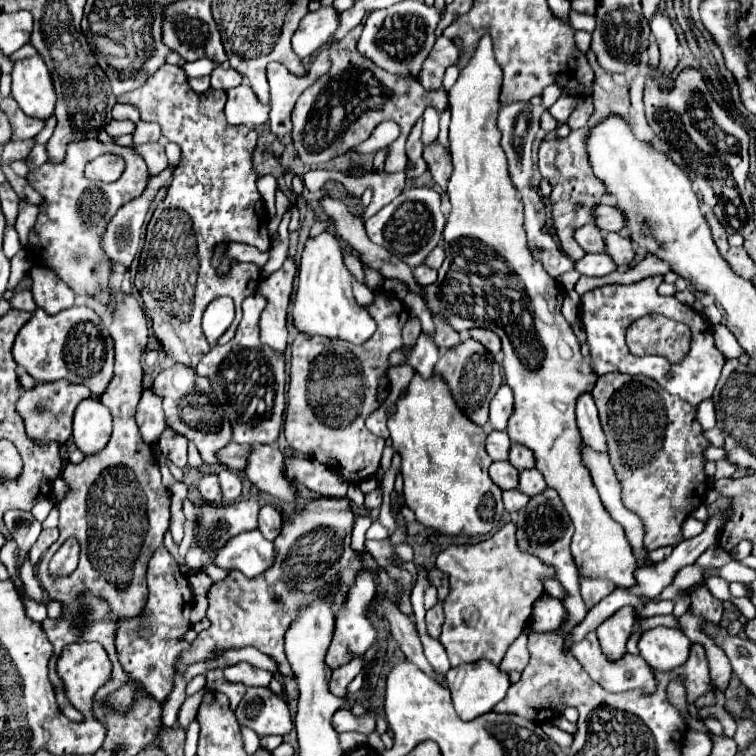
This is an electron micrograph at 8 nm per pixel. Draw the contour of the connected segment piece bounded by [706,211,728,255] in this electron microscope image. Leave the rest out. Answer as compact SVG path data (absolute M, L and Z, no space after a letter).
M708 211L708 213L706 213L706 219L708 219L708 223L710 223L710 229L712 229L712 237L714 237L714 243L716 243L718 251L724 255L724 253L728 251L728 241L726 241L728 233L726 233L726 229L722 227L722 223L716 219L716 215L714 215L712 211Z

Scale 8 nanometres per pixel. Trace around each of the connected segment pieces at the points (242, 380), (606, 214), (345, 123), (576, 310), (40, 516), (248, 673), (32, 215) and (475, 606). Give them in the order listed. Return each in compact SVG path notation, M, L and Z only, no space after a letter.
M250 295L250 299L242 303L244 317L236 329L234 339L226 345L216 345L216 349L210 349L196 365L196 373L210 379L210 385L224 407L224 415L232 423L232 439L246 447L262 443L272 445L278 439L286 405L284 355L272 349L264 349L260 341L258 319L264 307L264 295Z
M612 205L592 207L592 223L602 231L620 231L624 227L624 215Z
M362 25L350 31L350 35L346 35L342 43L334 43L334 47L330 47L332 65L328 73L318 77L300 95L292 111L292 113L318 113L318 153L310 153L312 145L306 145L300 133L294 133L292 139L300 159L308 165L316 165L316 163L326 163L336 155L342 155L348 149L356 147L358 143L366 141L372 135L374 127L378 127L386 119L392 119L400 125L400 137L392 141L388 147L389 153L385 160L384 171L401 172L406 169L408 163L404 143L408 139L410 129L422 117L426 107L434 107L438 113L444 113L448 109L448 99L442 87L436 91L426 91L418 81L390 75L388 71L382 71L378 65L374 65L370 59L362 57L356 49L360 33L362 33Z
M570 291L564 299L564 307L562 307L562 313L566 317L566 321L570 325L578 323L578 317L580 317L580 295L576 291Z
M51 498L41 499L31 510L34 518L39 522L43 522L54 507L55 504L53 503L55 502Z
M236 663L232 667L224 669L224 675L228 681L232 683L244 683L248 687L256 685L256 687L266 687L272 679L272 673L266 669L258 669L250 663Z
M20 201L20 213L18 213L18 223L16 223L16 233L20 237L22 247L28 247L28 233L34 227L38 217L38 207L30 205L26 201Z
M506 523L494 537L476 545L450 545L436 559L436 567L450 575L450 595L444 603L446 621L440 643L446 647L452 667L488 659L500 665L512 641L528 625L534 599L542 593L542 575L554 575L532 555L518 551L516 527Z

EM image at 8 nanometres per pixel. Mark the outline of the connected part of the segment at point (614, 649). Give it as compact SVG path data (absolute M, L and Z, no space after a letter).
M622 607L616 611L610 619L606 619L598 629L598 641L602 647L602 653L610 661L618 661L626 653L626 641L632 635L634 627L634 609L632 607Z

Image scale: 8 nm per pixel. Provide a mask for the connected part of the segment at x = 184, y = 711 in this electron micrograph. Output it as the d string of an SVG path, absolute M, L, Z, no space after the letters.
M204 687L204 689L200 689L200 691L194 693L194 695L190 695L190 697L184 701L184 705L182 705L182 709L180 709L180 715L178 715L178 725L180 725L180 727L188 729L188 725L194 721L194 715L196 715L198 705L200 705L200 701L202 701L202 695L204 695L206 691L208 691L208 689Z

